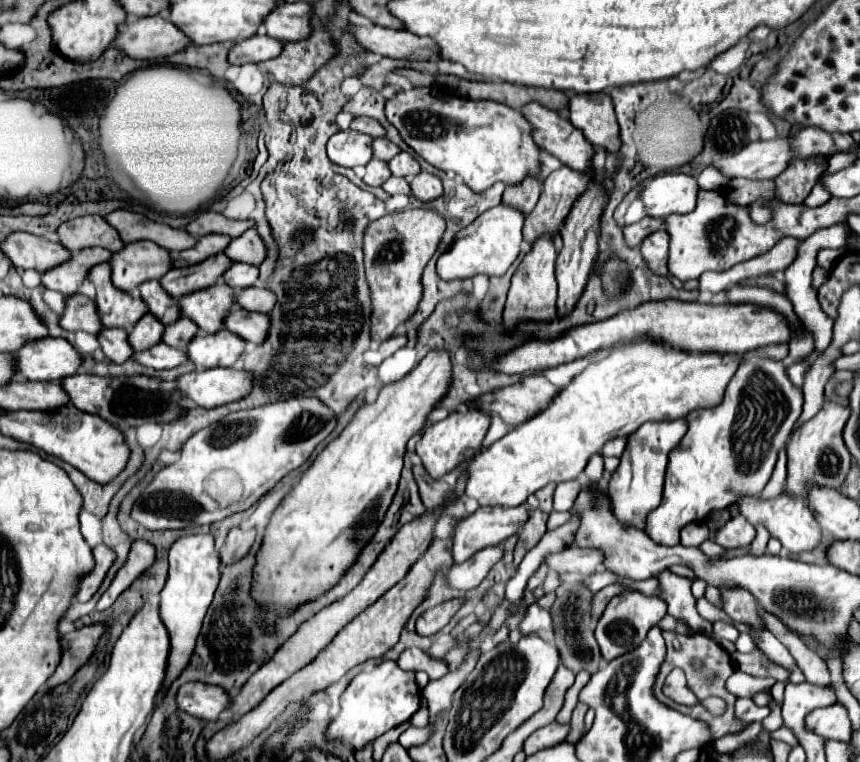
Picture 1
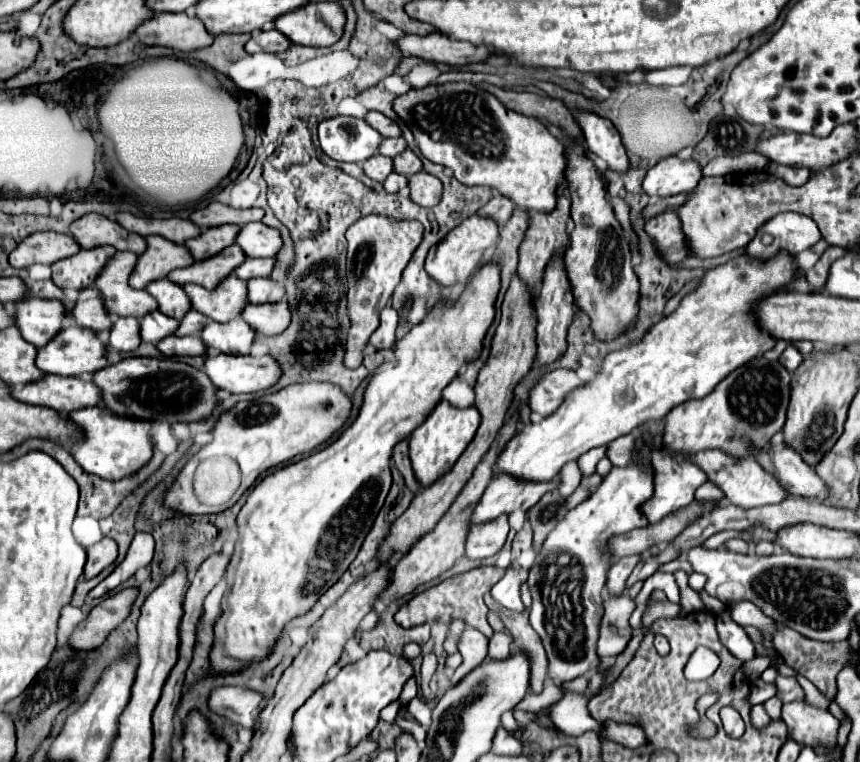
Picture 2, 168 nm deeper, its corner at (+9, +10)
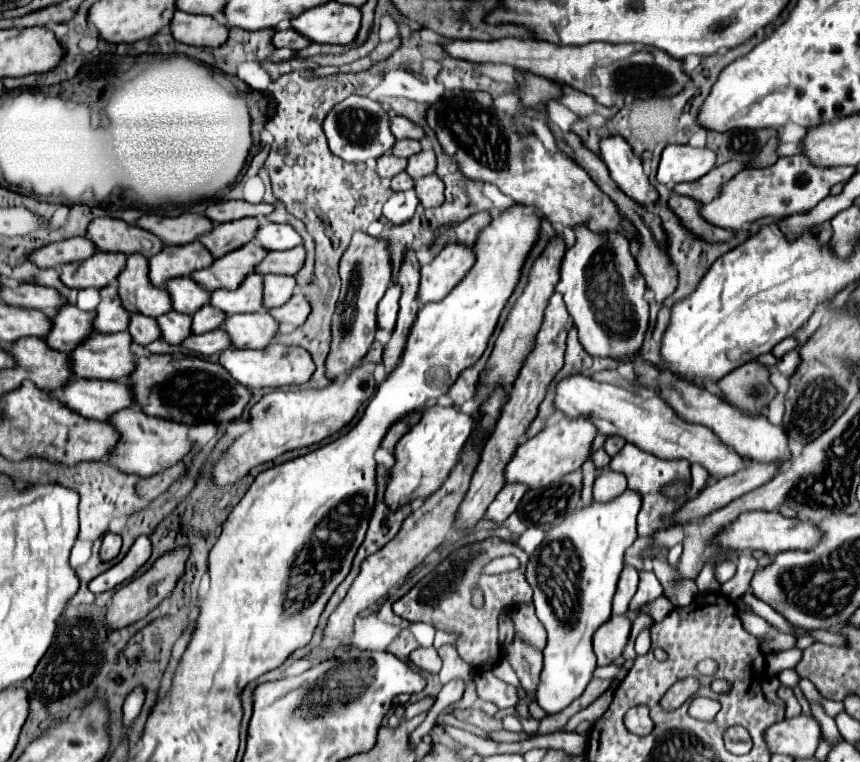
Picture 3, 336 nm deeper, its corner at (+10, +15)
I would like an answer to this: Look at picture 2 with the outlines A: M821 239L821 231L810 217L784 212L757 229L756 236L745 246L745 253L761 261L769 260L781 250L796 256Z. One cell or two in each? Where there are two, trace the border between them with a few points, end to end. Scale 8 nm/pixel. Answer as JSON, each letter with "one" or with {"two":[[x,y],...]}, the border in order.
{"A":"one"}

